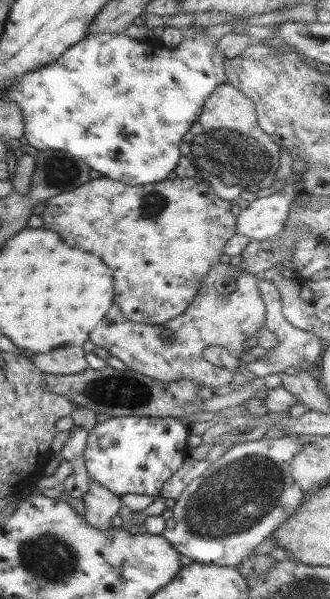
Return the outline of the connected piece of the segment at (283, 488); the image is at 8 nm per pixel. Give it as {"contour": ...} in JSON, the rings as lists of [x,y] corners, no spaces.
{"contour":[[[283,435],[277,439],[262,439],[253,441],[242,441],[235,443],[218,459],[210,463],[209,468],[204,471],[201,476],[193,479],[191,484],[186,486],[186,489],[181,493],[181,496],[176,498],[176,503],[172,508],[173,517],[166,521],[164,531],[162,532],[163,538],[175,549],[179,554],[191,558],[195,563],[208,564],[218,567],[236,567],[241,564],[245,559],[250,558],[254,553],[253,550],[265,540],[270,538],[272,534],[285,523],[287,519],[295,515],[295,511],[303,504],[305,499],[305,491],[297,485],[291,477],[290,464],[294,459],[294,454],[297,454],[302,449],[302,443],[292,435]]]}

